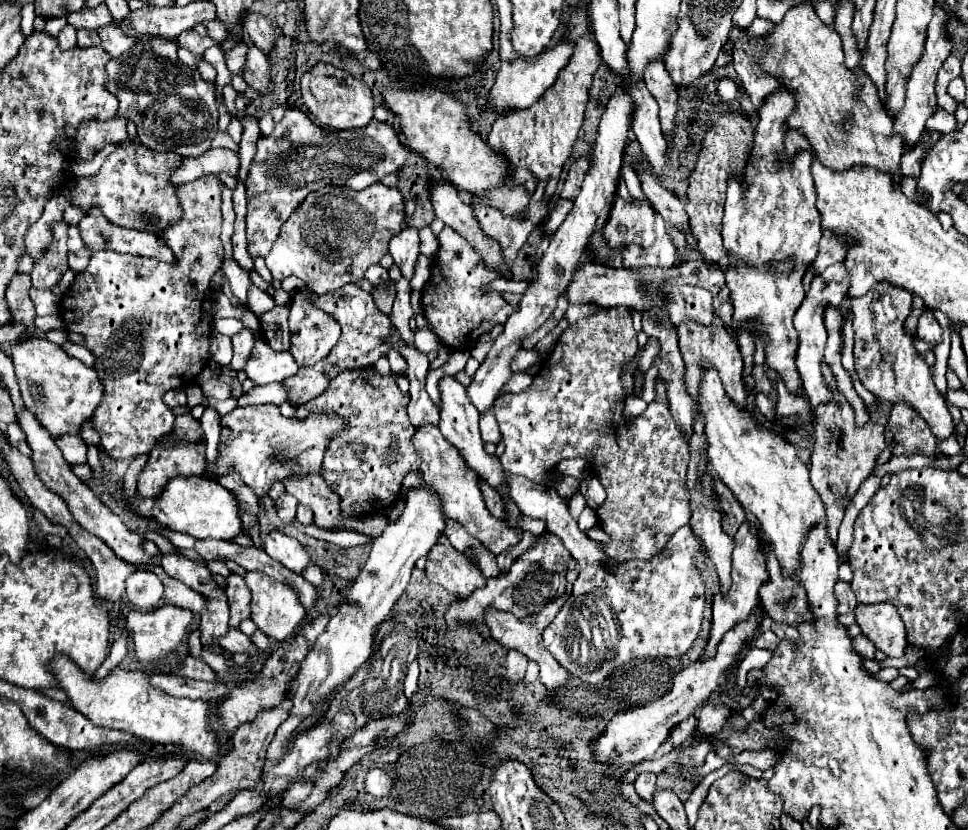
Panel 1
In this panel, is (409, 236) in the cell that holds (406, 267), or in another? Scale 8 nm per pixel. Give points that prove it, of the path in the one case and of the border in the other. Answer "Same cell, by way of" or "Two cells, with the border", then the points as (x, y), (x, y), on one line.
Same cell, by way of (410, 260)

